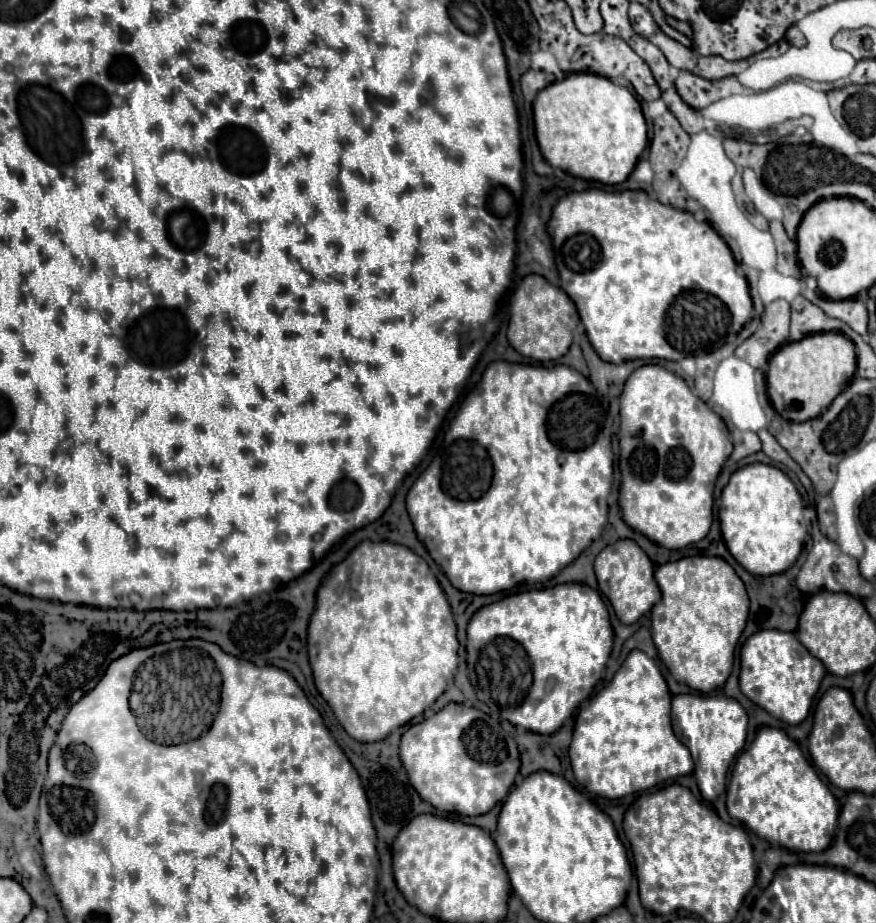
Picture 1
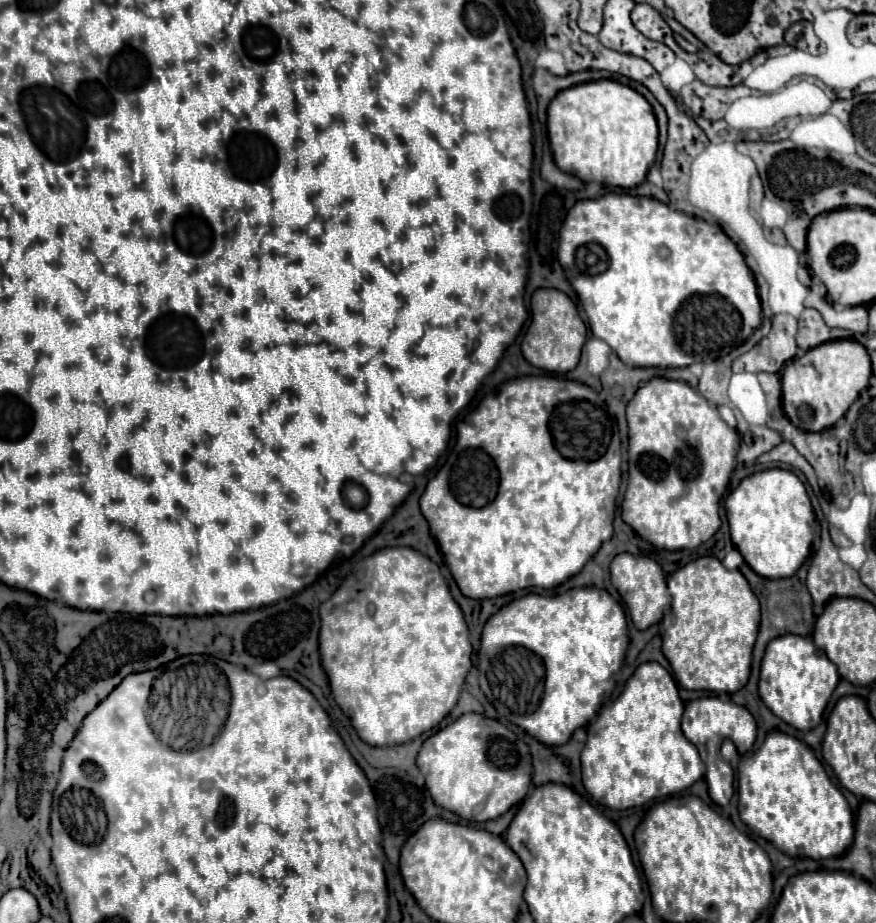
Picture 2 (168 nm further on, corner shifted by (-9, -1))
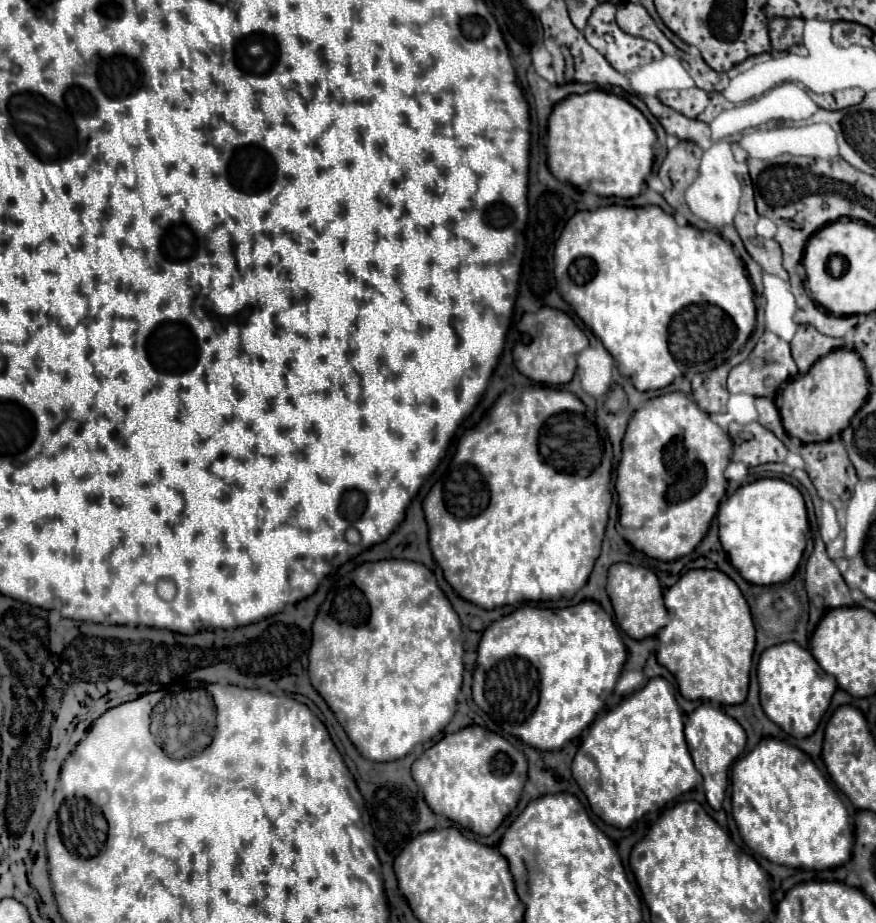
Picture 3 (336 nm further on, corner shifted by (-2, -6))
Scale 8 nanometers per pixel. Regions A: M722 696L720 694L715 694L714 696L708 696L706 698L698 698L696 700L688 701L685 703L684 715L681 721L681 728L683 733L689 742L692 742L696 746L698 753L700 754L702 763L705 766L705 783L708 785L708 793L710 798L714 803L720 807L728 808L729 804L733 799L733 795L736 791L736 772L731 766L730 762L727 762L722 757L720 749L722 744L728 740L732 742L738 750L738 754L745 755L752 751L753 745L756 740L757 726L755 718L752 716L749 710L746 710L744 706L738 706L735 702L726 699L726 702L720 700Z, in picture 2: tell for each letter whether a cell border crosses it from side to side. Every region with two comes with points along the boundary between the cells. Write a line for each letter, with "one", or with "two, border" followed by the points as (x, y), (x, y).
A: one

